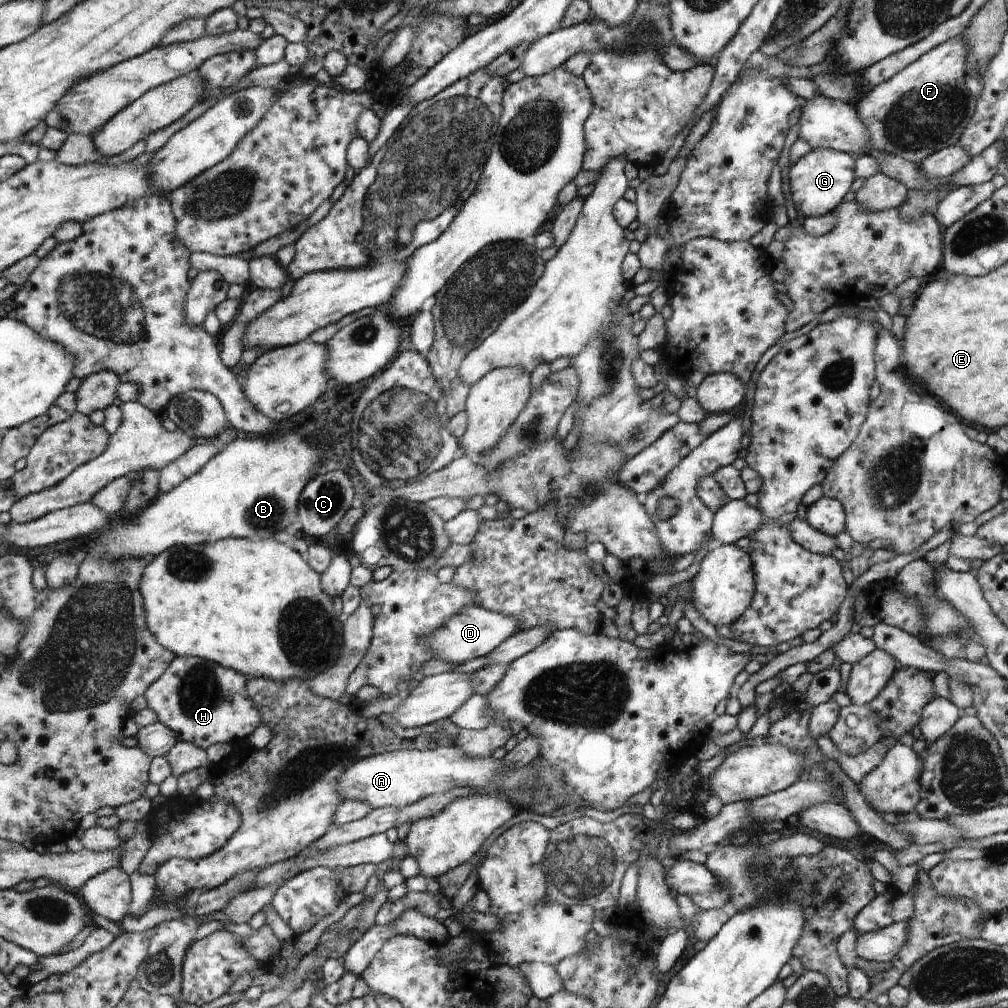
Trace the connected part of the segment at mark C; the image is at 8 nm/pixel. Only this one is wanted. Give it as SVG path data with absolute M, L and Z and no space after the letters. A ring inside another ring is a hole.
M334 470L316 475L302 492L300 510L298 511L298 518L300 518L300 524L297 527L298 533L310 536L328 534L348 512L355 495L354 490L352 480L346 471Z

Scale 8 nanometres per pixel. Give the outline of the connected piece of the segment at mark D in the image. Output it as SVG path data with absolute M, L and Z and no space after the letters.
M478 605L466 606L461 612L454 614L440 630L434 632L430 646L432 646L434 658L459 665L490 654L496 646L500 646L516 631L518 631L518 620L514 620L512 616L504 616L502 613L492 612Z

